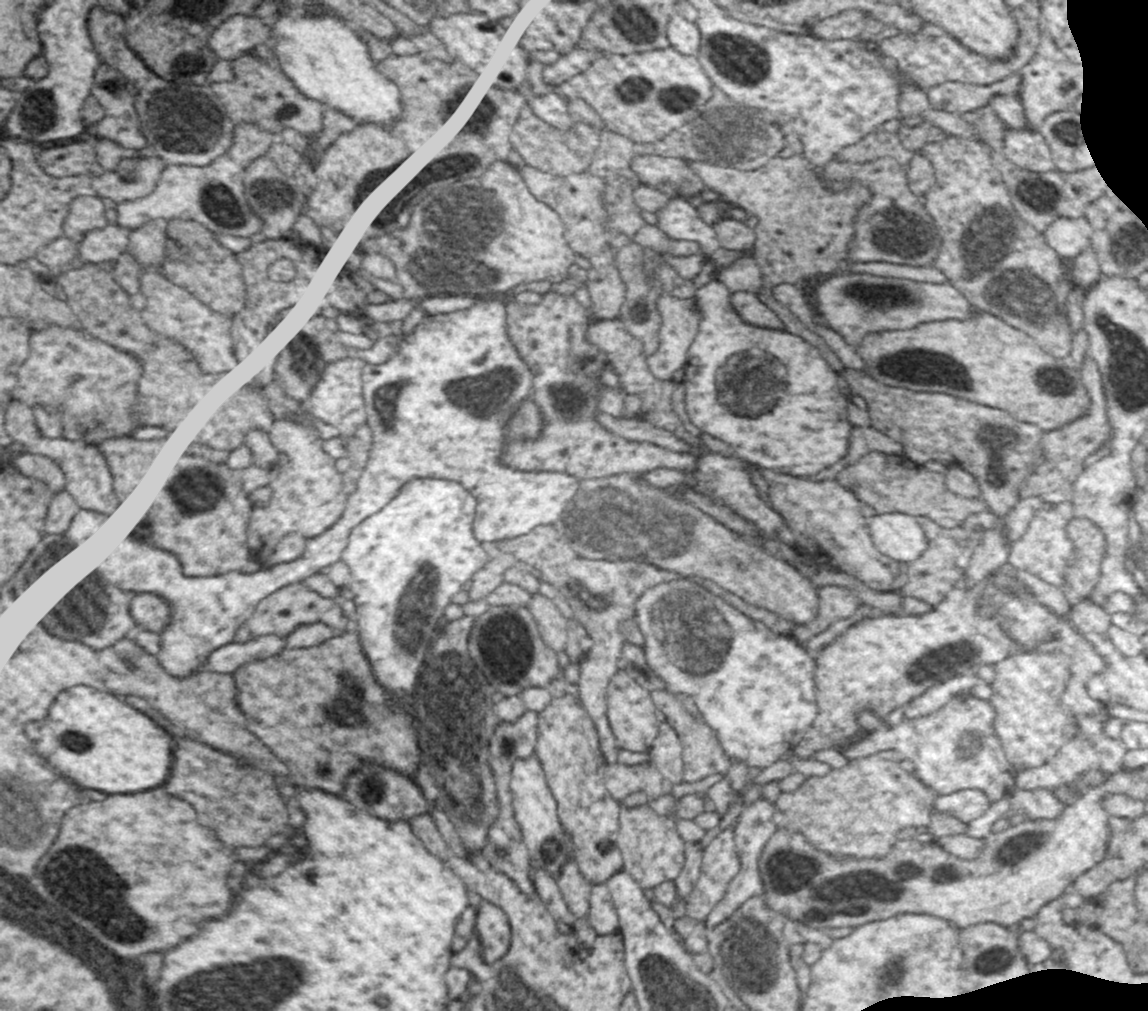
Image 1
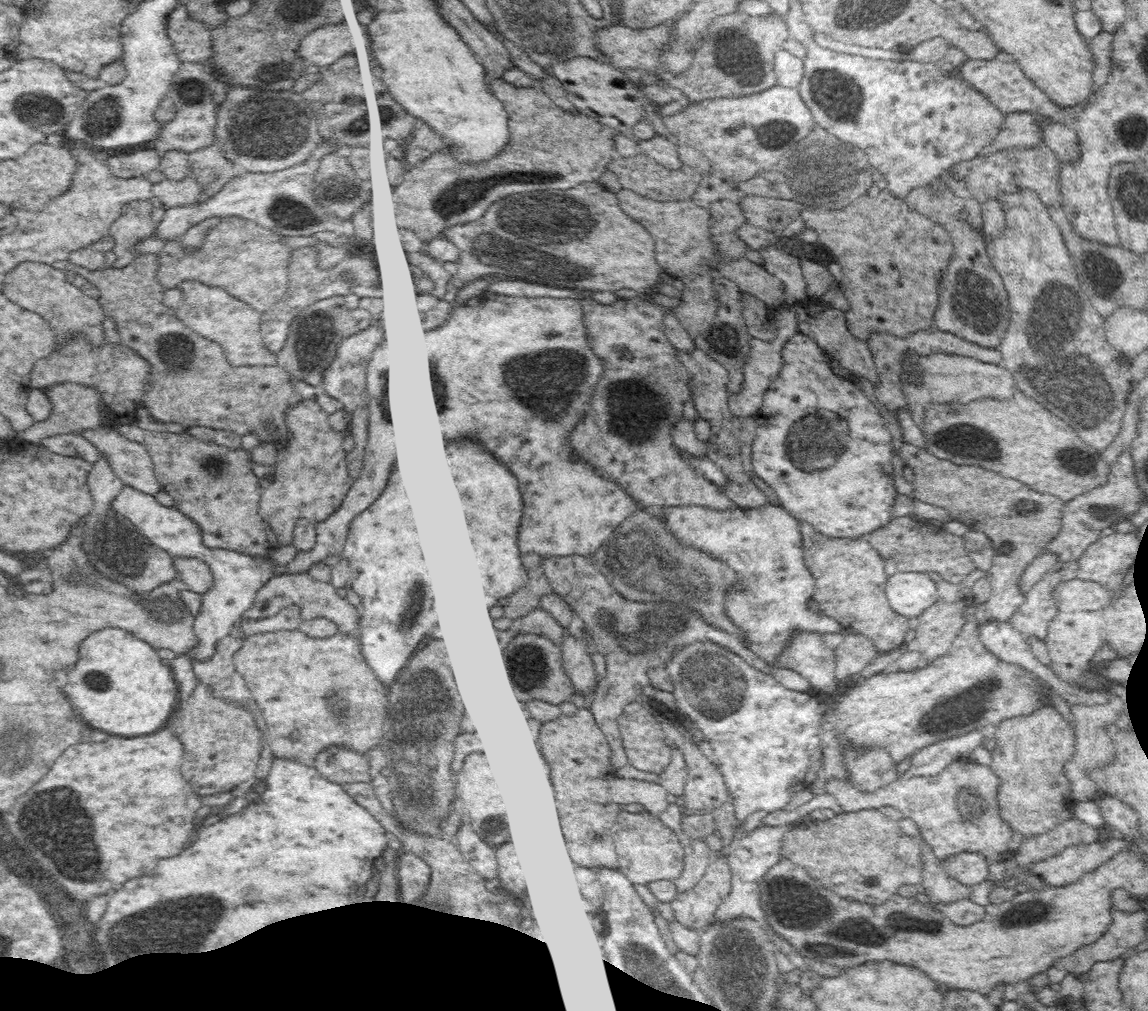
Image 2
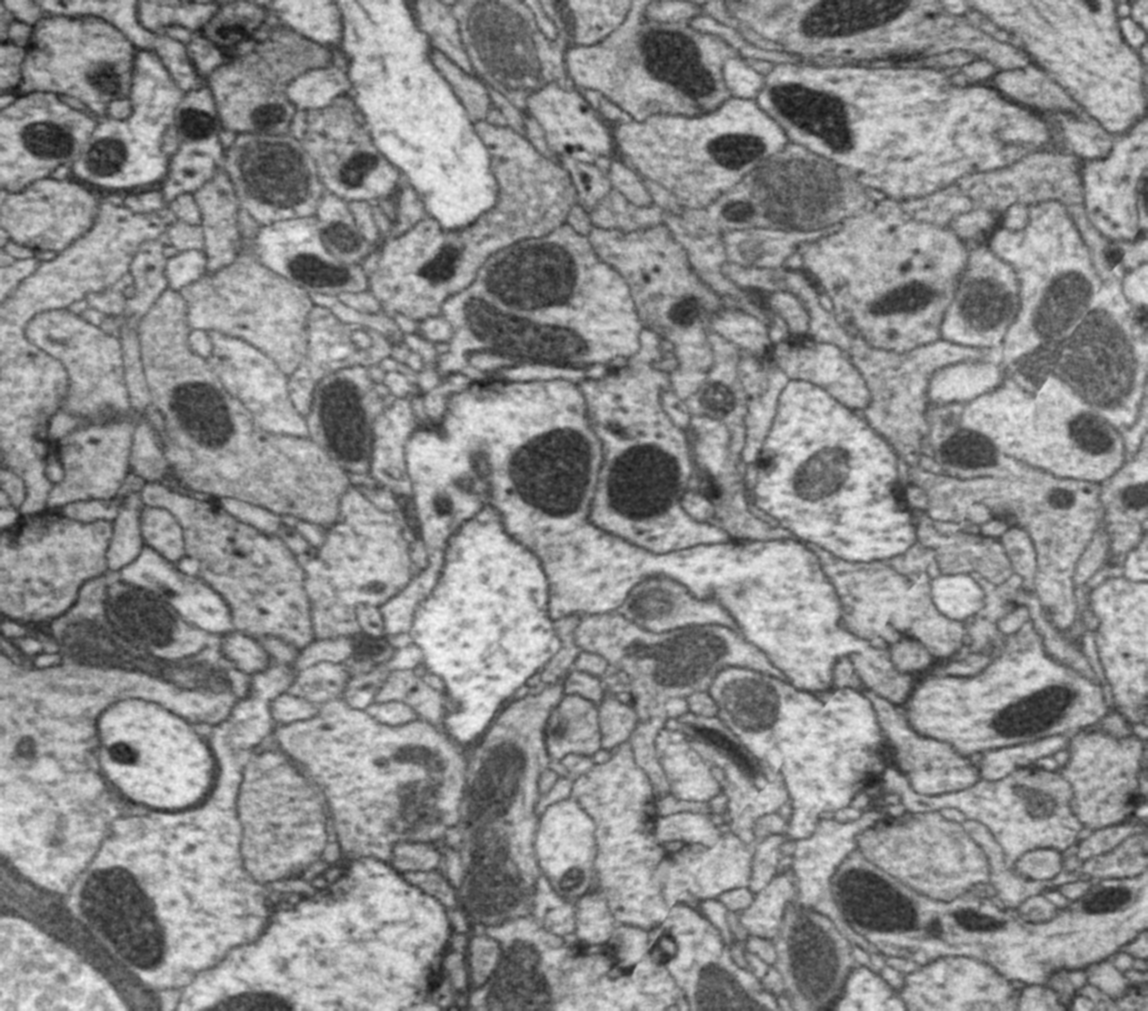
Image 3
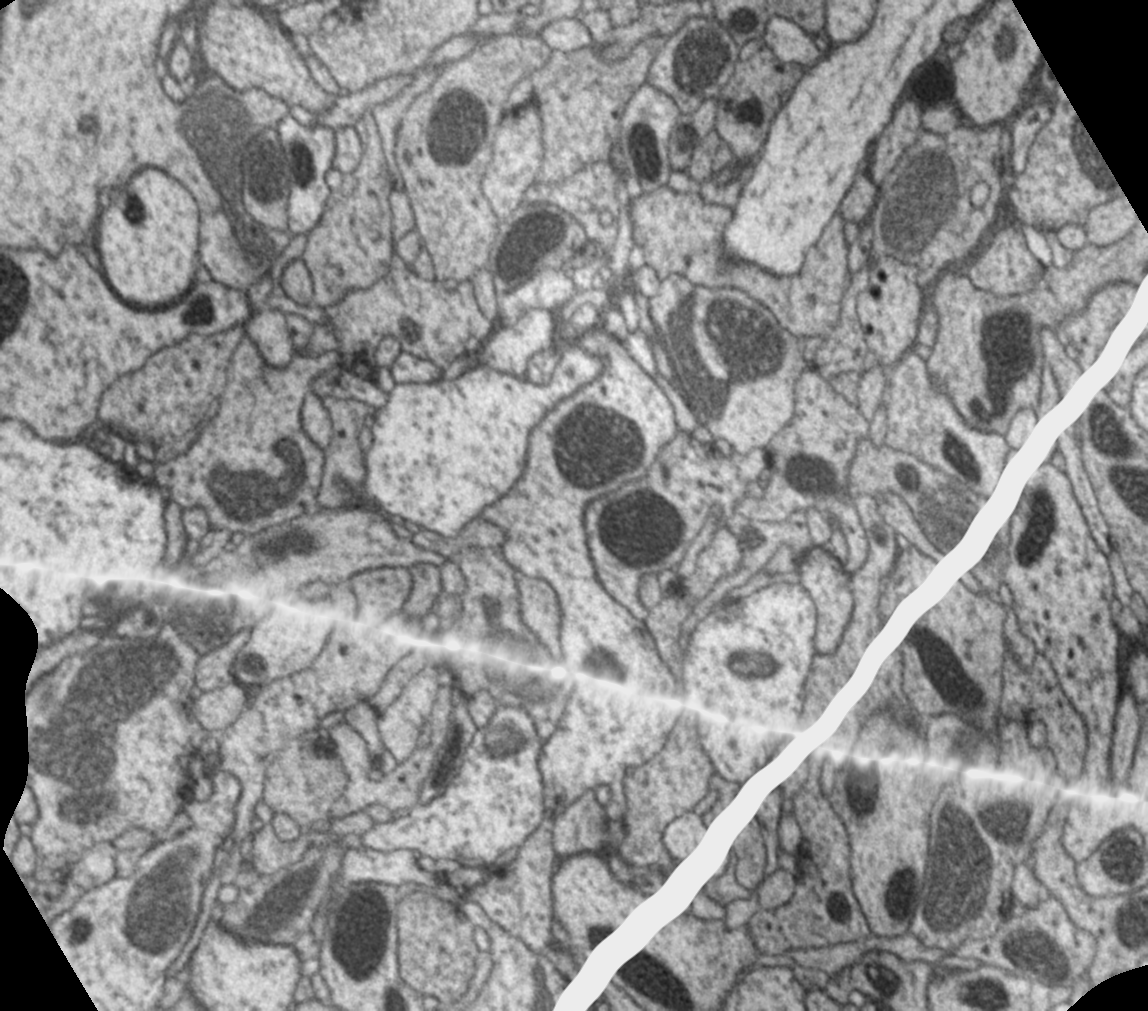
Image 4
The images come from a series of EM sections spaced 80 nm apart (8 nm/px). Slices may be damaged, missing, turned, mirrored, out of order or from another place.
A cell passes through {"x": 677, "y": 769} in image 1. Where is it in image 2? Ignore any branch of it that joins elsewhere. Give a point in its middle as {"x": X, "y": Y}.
{"x": 672, "y": 781}

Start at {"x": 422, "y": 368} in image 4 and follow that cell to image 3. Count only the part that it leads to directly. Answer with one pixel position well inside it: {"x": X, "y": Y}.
{"x": 545, "y": 460}

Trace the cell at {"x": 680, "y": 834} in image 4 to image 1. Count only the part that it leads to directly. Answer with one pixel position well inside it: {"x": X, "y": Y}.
{"x": 897, "y": 534}

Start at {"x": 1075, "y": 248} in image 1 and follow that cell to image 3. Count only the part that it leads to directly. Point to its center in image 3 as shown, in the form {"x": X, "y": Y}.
{"x": 1147, "y": 286}

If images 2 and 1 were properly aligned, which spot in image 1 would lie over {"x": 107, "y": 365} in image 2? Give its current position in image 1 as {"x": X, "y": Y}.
{"x": 76, "y": 364}

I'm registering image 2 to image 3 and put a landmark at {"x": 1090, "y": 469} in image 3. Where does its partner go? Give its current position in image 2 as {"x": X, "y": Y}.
{"x": 1057, "y": 480}

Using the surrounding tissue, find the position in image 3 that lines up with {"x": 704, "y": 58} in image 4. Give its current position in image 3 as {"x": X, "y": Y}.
{"x": 269, "y": 169}

